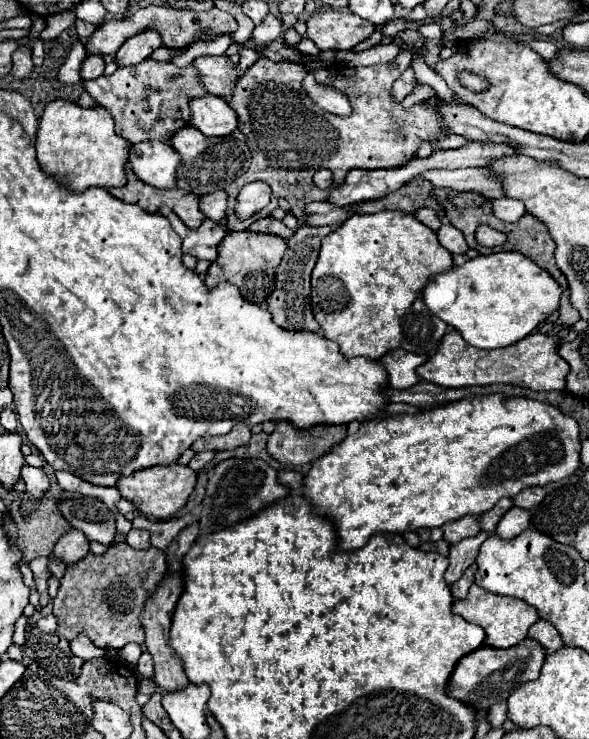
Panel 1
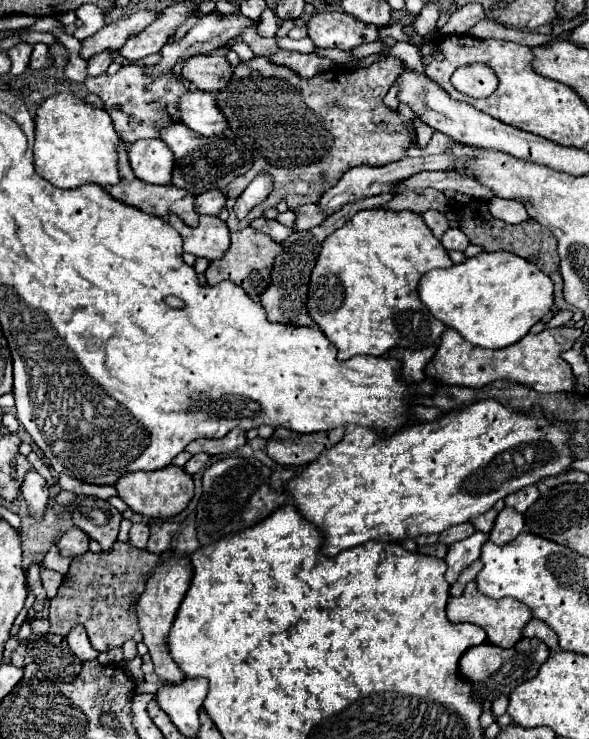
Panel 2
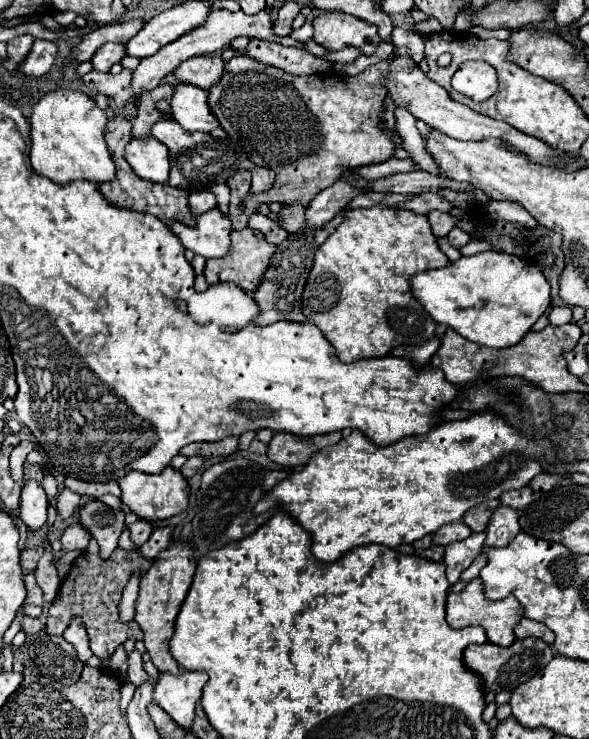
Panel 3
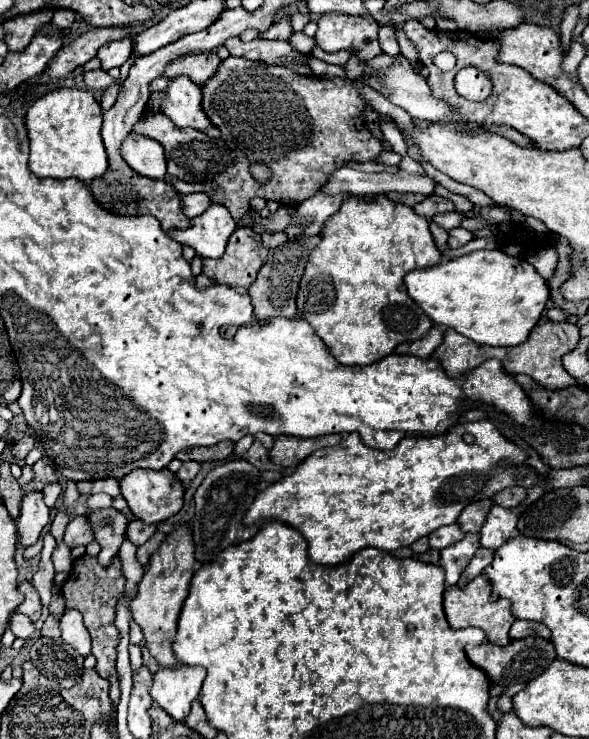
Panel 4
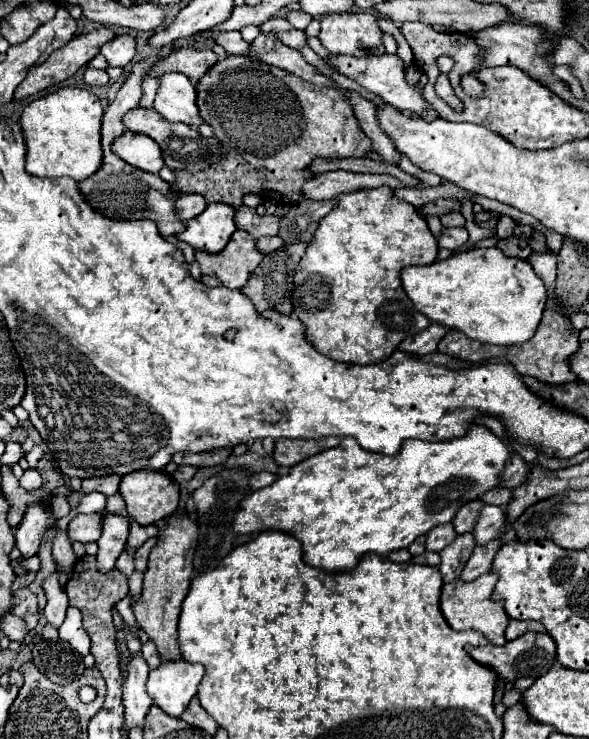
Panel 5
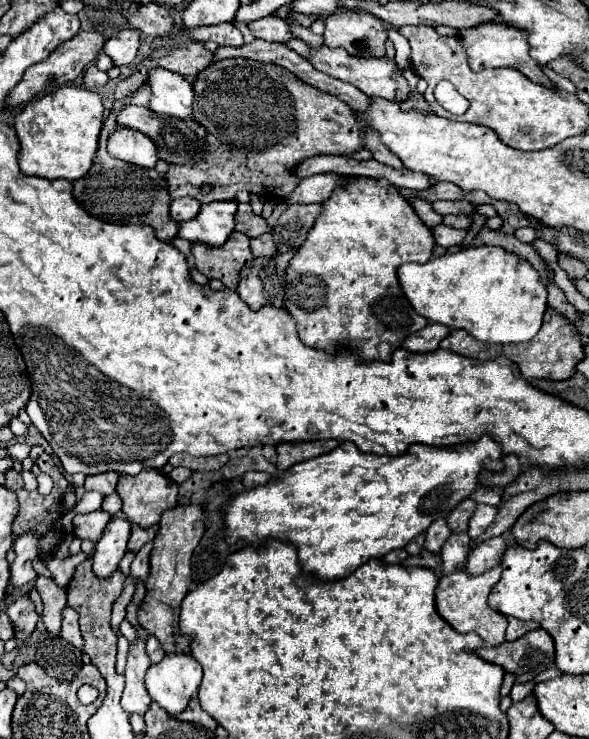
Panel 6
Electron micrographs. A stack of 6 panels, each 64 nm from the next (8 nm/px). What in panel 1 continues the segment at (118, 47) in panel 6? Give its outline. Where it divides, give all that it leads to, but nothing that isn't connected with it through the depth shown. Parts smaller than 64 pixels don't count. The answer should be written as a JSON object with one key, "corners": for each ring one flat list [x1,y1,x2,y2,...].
{"corners":[[98,54,86,56,86,60,84,60,82,66,80,66,80,76,82,76,82,80,88,82,88,80,94,80,94,78,98,78,98,76,102,76,102,74,104,74,104,60,102,60]]}

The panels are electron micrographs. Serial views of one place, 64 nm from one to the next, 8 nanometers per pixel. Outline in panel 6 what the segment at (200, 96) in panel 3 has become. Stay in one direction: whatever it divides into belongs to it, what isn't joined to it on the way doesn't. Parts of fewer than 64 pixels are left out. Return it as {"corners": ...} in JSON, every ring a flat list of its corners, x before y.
{"corners":[[164,68,152,70,150,78,150,88,152,88,152,98,148,108,156,114,178,118,192,122,192,100,194,100,194,90,192,84,176,74,168,72]]}

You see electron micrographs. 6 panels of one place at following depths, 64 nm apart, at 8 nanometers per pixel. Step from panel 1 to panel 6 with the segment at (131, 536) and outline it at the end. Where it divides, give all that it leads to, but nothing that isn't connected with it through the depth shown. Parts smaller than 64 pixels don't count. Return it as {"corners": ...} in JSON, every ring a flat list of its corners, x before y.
{"corners":[[132,526,132,536,128,540,128,550,130,552,138,552,146,542,150,542,158,532,158,526,150,526,150,528,140,528,140,526]]}

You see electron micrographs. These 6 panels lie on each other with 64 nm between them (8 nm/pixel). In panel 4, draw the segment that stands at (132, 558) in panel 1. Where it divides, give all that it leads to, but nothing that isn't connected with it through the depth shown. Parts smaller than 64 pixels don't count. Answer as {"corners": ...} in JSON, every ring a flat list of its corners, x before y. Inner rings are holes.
{"corners":[[80,556,74,560,72,572,68,576,68,580,62,586,62,596,64,596,64,604,66,608,76,608,82,612,84,616,84,626,88,628,90,636,92,636,92,654,96,656,96,670,100,676,104,676,106,680,110,680,110,698,116,704,120,698,120,688,118,688,118,674,116,674,116,646,120,642,120,632,114,624,114,614,116,614,116,602,120,600,120,596,124,594,124,574,122,574,122,562,118,556,114,556,112,564,108,568,104,568,96,556],[52,614,46,618,46,622,44,622,44,626,42,626,42,636,46,636,46,638,60,638,60,620,58,618,54,618]]}

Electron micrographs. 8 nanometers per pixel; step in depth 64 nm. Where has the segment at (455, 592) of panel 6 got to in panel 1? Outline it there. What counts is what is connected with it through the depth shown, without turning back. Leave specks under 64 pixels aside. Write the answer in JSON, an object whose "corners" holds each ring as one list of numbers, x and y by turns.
{"corners":[[472,584,470,592,464,600,456,600,452,604,452,612,456,612,464,620,480,626,486,632,484,644,492,646,492,648,508,648,508,646,520,644,524,638,528,638,530,626,540,620,538,612,530,604,526,604,522,600,516,600,514,596,496,596,496,594,484,592,476,584]]}

